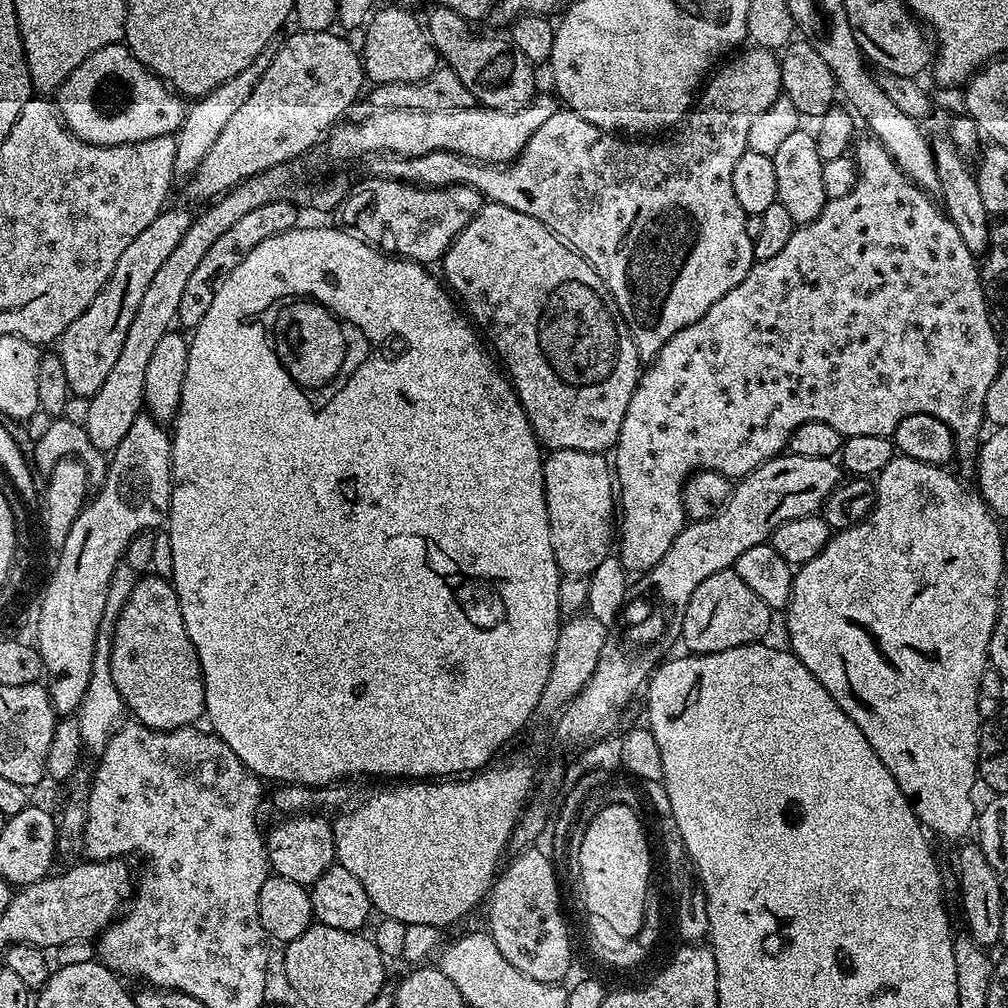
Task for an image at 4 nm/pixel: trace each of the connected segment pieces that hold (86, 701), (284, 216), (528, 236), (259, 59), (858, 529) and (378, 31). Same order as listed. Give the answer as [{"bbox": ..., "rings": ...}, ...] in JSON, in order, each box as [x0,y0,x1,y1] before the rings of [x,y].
[{"bbox":[78,560,140,758],"rings":[[[125,560],[114,568],[111,574],[110,586],[107,587],[106,605],[99,623],[98,638],[95,640],[94,666],[91,667],[90,683],[78,709],[80,734],[83,749],[93,753],[98,758],[109,744],[109,738],[123,719],[126,709],[118,688],[114,685],[113,671],[110,670],[110,654],[113,652],[113,634],[117,619],[120,617],[122,606],[129,600],[140,574]]]},{"bbox":[178,200,300,330],"rings":[[[279,200],[266,206],[258,206],[258,210],[250,210],[246,218],[238,218],[238,222],[234,222],[234,226],[230,226],[230,230],[226,230],[226,234],[222,234],[222,238],[218,238],[218,242],[214,242],[210,250],[206,250],[202,262],[198,262],[194,274],[190,274],[190,282],[186,282],[186,291],[182,293],[182,302],[178,306],[178,324],[181,329],[195,330],[198,322],[206,318],[206,310],[210,310],[210,302],[214,302],[214,286],[220,283],[226,270],[238,266],[238,262],[242,262],[242,258],[246,258],[246,254],[250,254],[250,250],[254,250],[258,242],[266,242],[266,238],[274,234],[282,234],[297,227],[299,220],[296,219],[299,218],[300,212],[295,207],[299,208],[290,200]]]},{"bbox":[442,202,642,453],"rings":[[[491,202],[482,205],[478,214],[474,214],[470,226],[466,226],[466,230],[462,230],[462,234],[458,234],[458,238],[454,238],[454,242],[446,250],[442,267],[444,267],[445,277],[443,276],[443,279],[446,281],[447,287],[454,293],[455,299],[462,305],[463,311],[474,321],[475,327],[486,337],[491,351],[498,357],[503,371],[511,380],[512,388],[516,392],[516,399],[524,408],[532,432],[541,445],[548,450],[561,448],[562,450],[607,453],[615,445],[616,439],[620,437],[622,418],[626,418],[626,406],[630,406],[630,398],[634,394],[636,383],[640,380],[642,361],[634,346],[632,332],[626,326],[606,282],[602,282],[598,270],[594,270],[594,266],[590,266],[590,262],[586,262],[586,258],[582,258],[573,248],[568,247],[545,224],[538,222],[538,218],[530,218],[530,214],[522,214],[518,210],[510,210],[510,206]]]},{"bbox":[173,51,271,182],"rings":[[[271,51],[260,52],[252,59],[252,64],[246,66],[246,70],[234,74],[234,78],[226,78],[226,82],[214,86],[214,90],[210,90],[205,96],[199,97],[193,103],[196,104],[193,108],[191,105],[187,109],[184,122],[179,132],[175,133],[176,149],[174,150],[173,181],[187,182],[191,180],[198,170],[202,158],[206,158],[206,154],[210,154],[210,146],[214,146],[214,142],[218,142],[218,134],[222,134],[226,122],[230,122],[231,116],[246,103],[246,98],[250,98],[250,94],[254,94],[254,86],[258,86],[258,82],[266,74],[271,61]]]},{"bbox":[788,455,1005,842],"rings":[[[895,455],[892,461],[875,477],[876,505],[862,522],[841,528],[829,539],[827,546],[810,562],[799,565],[792,578],[792,593],[788,599],[788,640],[790,651],[797,656],[818,678],[820,685],[842,706],[842,710],[866,734],[866,742],[878,754],[882,766],[890,770],[894,782],[911,804],[920,823],[933,837],[960,842],[973,831],[978,815],[978,804],[972,801],[972,787],[978,784],[978,765],[980,763],[980,726],[982,717],[978,710],[978,694],[982,674],[990,667],[988,647],[998,618],[998,594],[1000,582],[1005,579],[1004,536],[1000,533],[1001,521],[997,519],[988,503],[981,498],[979,491],[967,488],[955,471],[939,464],[918,462],[909,456]]]},{"bbox":[362,7,438,85],"rings":[[[377,7],[363,29],[362,59],[364,75],[373,85],[390,82],[418,82],[438,67],[438,53],[425,25],[416,21],[415,11],[406,8]]]}]

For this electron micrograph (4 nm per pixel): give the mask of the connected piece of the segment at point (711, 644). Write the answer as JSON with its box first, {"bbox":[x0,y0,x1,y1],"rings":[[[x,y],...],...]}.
{"bbox":[682,568,774,654],"rings":[[[732,568],[722,570],[718,574],[710,574],[690,594],[690,602],[686,606],[686,618],[682,622],[682,644],[692,654],[721,652],[738,646],[754,644],[765,639],[768,627],[772,624],[774,610],[738,578]]]}

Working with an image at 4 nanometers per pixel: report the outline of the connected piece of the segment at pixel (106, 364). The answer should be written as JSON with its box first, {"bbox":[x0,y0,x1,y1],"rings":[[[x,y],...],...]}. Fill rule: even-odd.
{"bbox":[58,207,193,398],"rings":[[[165,207],[158,218],[154,218],[154,222],[150,222],[150,226],[146,226],[146,230],[142,230],[142,234],[138,234],[138,238],[134,238],[134,242],[130,242],[126,250],[122,250],[118,266],[114,266],[112,276],[104,283],[102,290],[98,290],[94,302],[90,302],[90,306],[86,306],[86,310],[78,314],[78,318],[74,318],[74,322],[70,322],[68,329],[61,334],[58,355],[62,366],[66,366],[66,382],[75,395],[91,398],[102,386],[102,382],[106,382],[118,354],[122,351],[122,342],[126,342],[130,322],[134,322],[134,314],[138,314],[138,306],[142,302],[142,294],[146,294],[146,286],[150,286],[154,274],[158,274],[158,266],[162,266],[162,262],[166,262],[166,258],[174,254],[174,246],[182,242],[182,234],[186,234],[193,219],[193,213],[188,213],[184,208]]]}

